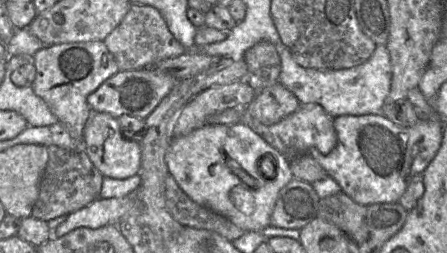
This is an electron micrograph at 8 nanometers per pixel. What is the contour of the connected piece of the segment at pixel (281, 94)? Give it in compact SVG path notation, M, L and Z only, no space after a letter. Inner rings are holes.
M280 83L257 92L244 110L264 125L273 125L300 107L297 97Z

